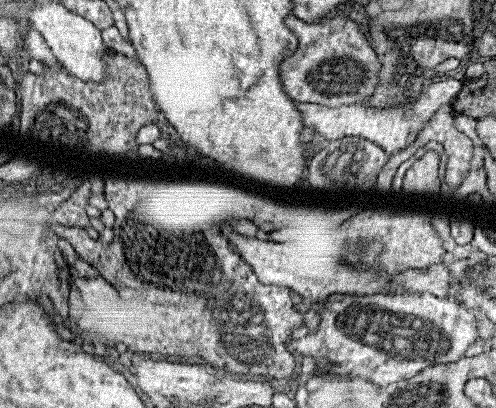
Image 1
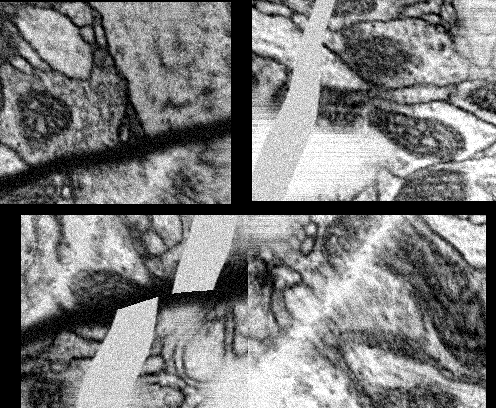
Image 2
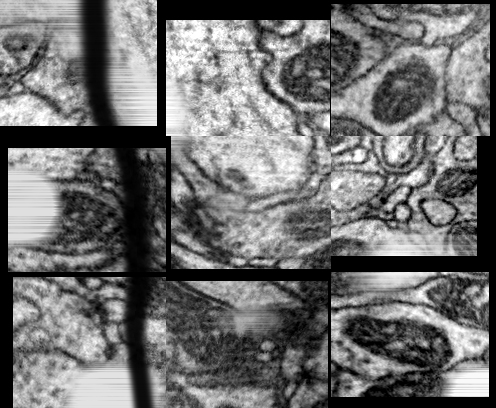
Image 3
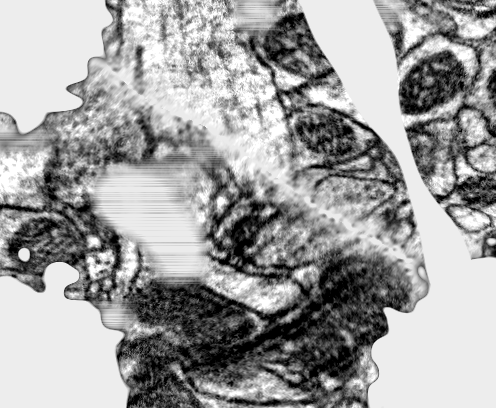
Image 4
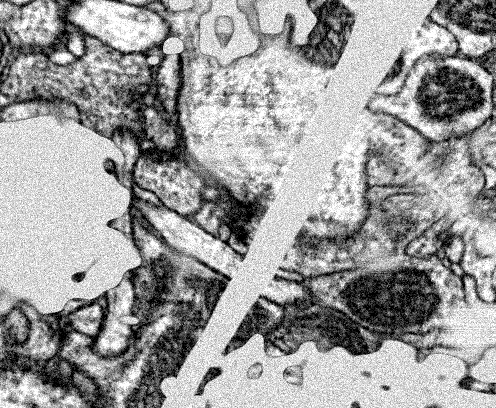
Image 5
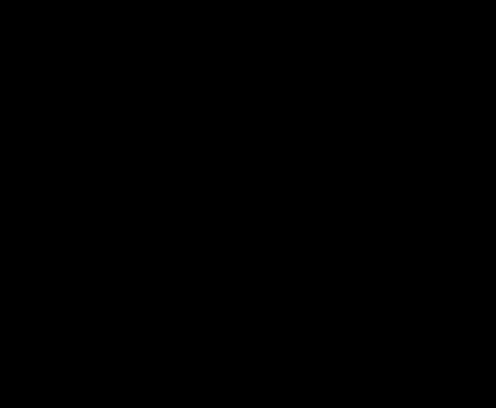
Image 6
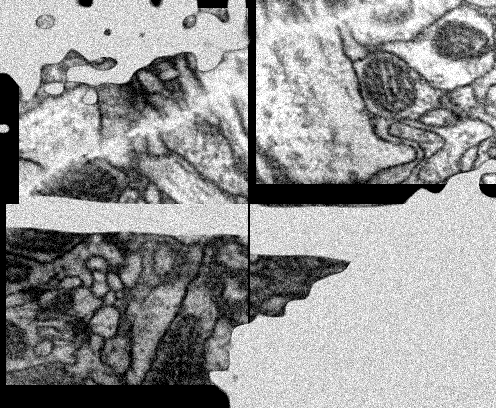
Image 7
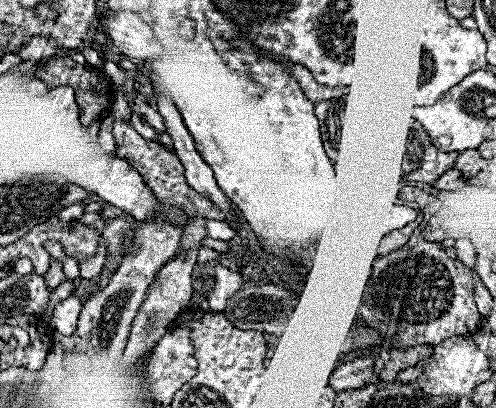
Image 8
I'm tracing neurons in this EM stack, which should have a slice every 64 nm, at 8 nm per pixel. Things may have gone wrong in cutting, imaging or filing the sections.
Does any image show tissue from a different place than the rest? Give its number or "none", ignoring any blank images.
none

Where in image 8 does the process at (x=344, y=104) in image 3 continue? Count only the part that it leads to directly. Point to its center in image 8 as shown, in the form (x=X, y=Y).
(x=451, y=117)

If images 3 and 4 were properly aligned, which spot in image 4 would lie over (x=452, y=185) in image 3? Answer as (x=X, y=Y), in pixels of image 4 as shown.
(x=476, y=195)

